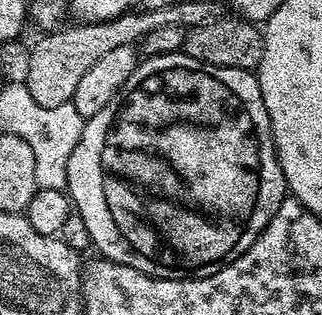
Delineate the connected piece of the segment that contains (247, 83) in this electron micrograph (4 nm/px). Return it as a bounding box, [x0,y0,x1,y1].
[65,69,289,279]

